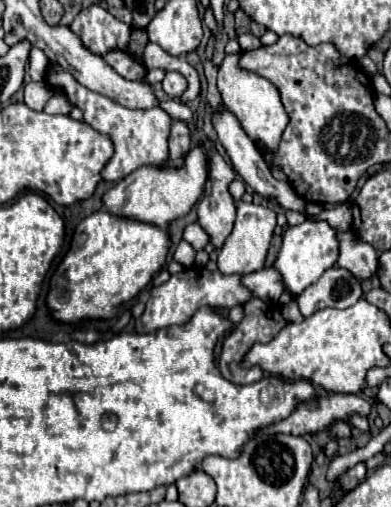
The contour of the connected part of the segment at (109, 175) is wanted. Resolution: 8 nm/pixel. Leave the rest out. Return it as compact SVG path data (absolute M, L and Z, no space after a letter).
M51 63L49 69L45 71L45 83L49 89L63 93L71 105L79 107L83 111L83 121L87 125L111 137L115 153L101 171L103 181L119 181L143 165L161 165L169 161L167 139L169 139L169 129L171 129L171 117L161 107L127 109L121 103L83 87L79 81L75 81L75 77L67 69L59 67L57 63Z

